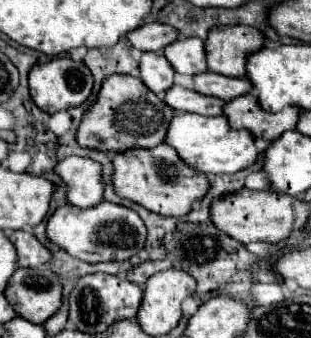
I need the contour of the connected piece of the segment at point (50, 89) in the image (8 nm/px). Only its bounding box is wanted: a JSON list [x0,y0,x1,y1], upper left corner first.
[29,57,93,115]

